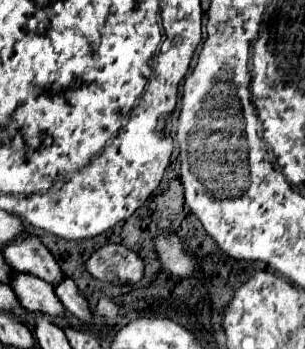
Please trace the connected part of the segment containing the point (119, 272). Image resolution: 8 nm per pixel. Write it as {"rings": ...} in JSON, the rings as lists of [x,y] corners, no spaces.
{"rings":[[[107,243],[93,251],[85,261],[85,269],[105,283],[137,283],[143,277],[143,261],[125,245]]]}

